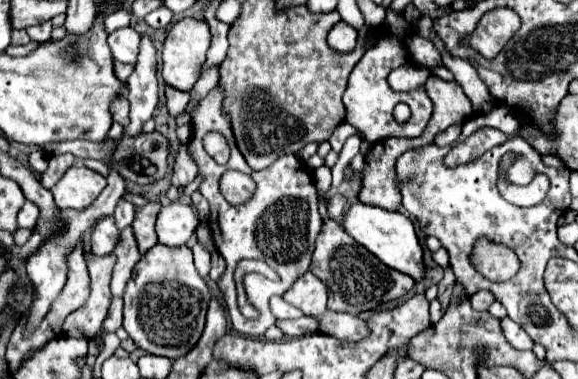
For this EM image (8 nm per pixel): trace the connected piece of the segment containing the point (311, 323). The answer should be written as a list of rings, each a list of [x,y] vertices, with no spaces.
[[[303,315],[294,320],[277,321],[277,325],[283,329],[287,337],[301,337],[301,335],[319,331],[319,321],[309,315]]]

